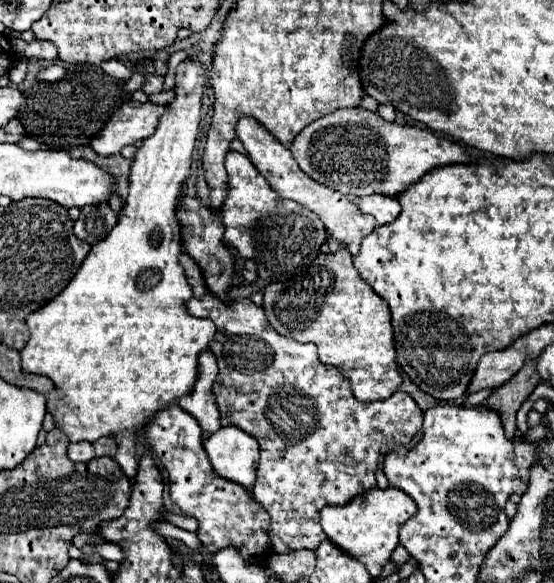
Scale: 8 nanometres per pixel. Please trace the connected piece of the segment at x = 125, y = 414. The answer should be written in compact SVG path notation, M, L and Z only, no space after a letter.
M188 57L178 65L174 87L176 99L170 103L170 111L160 117L156 133L144 139L142 147L134 155L128 199L120 211L118 225L106 239L92 245L68 289L26 319L30 339L20 351L22 369L50 377L58 389L56 393L48 395L48 411L52 413L56 427L72 443L94 443L104 435L114 435L118 441L114 459L132 483L136 481L138 469L138 461L134 457L136 431L142 429L148 417L152 417L158 409L192 391L198 379L200 351L208 349L216 335L212 319L192 317L186 309L186 301L192 297L192 285L188 283L180 263L184 243L180 223L176 219L178 199L190 175L204 81L206 71L198 59Z

